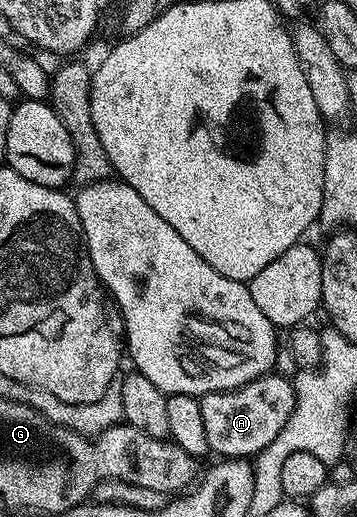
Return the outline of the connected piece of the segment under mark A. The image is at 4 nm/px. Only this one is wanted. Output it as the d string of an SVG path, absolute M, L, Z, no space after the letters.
M265 373L236 389L205 393L199 398L212 454L220 453L223 459L251 459L281 435L281 427L295 409L295 386L277 373Z

